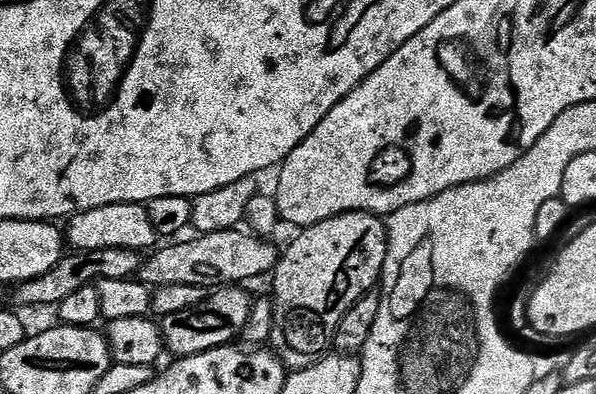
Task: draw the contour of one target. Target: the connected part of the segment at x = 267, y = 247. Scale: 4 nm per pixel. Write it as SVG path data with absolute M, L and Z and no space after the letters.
M246 229L198 235L191 243L178 242L182 241L170 241L167 247L151 250L138 270L138 282L151 289L164 285L196 285L207 289L246 285L249 279L269 276L280 258L279 248L274 248L269 238L259 237Z

